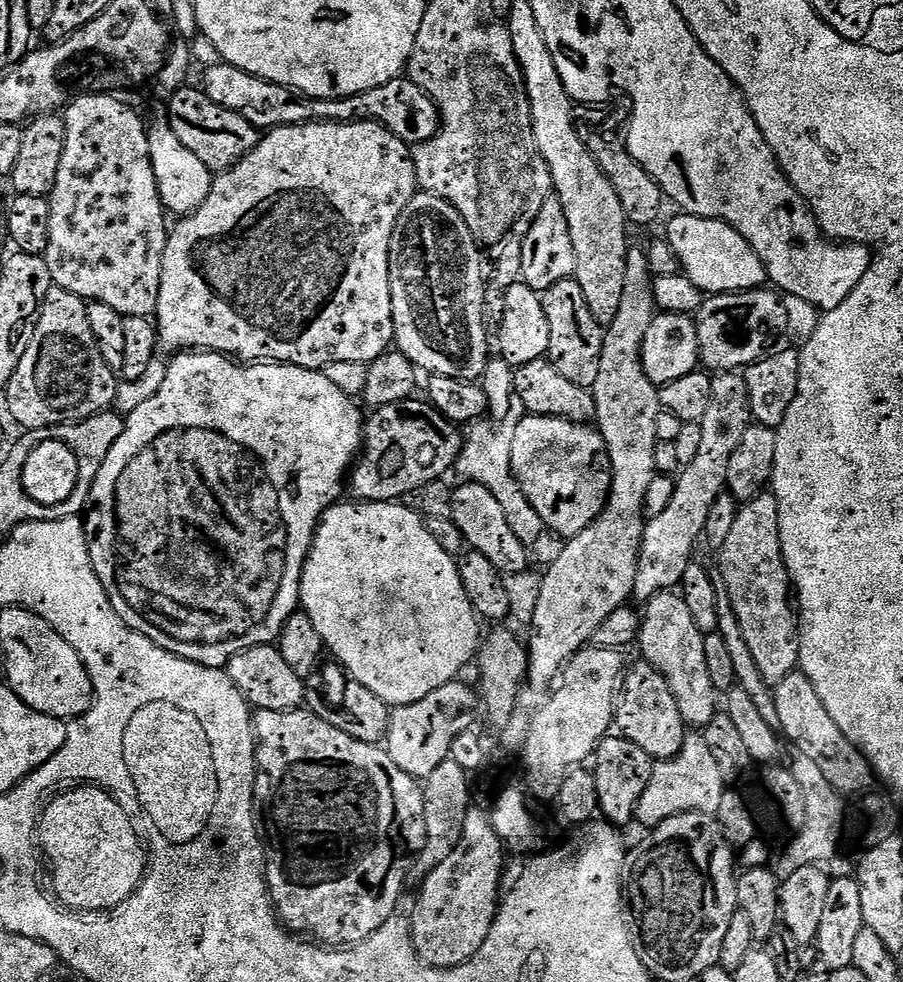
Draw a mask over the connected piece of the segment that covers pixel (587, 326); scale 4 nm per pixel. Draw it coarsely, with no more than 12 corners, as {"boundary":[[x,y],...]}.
{"boundary":[[574,278],[542,293],[548,363],[598,382],[605,325]]}

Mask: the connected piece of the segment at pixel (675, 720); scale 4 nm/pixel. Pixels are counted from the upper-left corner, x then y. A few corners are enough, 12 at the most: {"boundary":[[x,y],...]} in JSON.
{"boundary":[[653,664],[627,669],[619,735],[654,761],[674,759],[690,732]]}

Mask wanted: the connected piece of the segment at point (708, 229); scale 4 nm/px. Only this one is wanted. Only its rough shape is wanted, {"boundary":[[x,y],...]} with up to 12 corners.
{"boundary":[[676,214],[666,239],[706,294],[769,283],[726,222]]}

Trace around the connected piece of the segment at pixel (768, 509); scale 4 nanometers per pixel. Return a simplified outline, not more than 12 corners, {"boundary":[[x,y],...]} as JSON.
{"boundary":[[771,491],[719,548],[727,603],[768,686],[797,671],[800,625]]}

